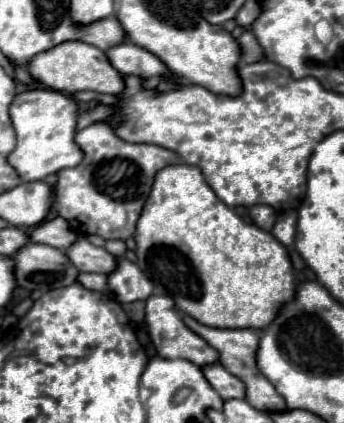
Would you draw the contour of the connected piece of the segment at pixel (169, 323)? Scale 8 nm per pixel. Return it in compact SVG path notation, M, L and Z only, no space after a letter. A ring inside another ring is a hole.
M153 295L147 299L147 307L145 307L145 321L147 321L147 327L149 327L149 335L151 335L151 341L155 343L157 351L161 357L165 359L187 359L199 367L205 367L209 363L217 363L219 361L219 353L203 339L199 337L197 333L193 333L181 319L179 311L175 309L175 303L171 297L165 297L165 295Z

